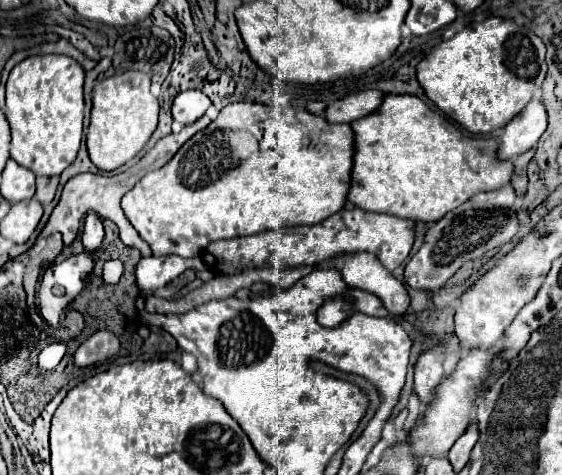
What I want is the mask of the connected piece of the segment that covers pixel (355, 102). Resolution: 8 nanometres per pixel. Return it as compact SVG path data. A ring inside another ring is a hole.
M364 91L332 101L324 111L324 119L328 123L352 123L376 111L382 103L382 97L384 97L382 91Z

